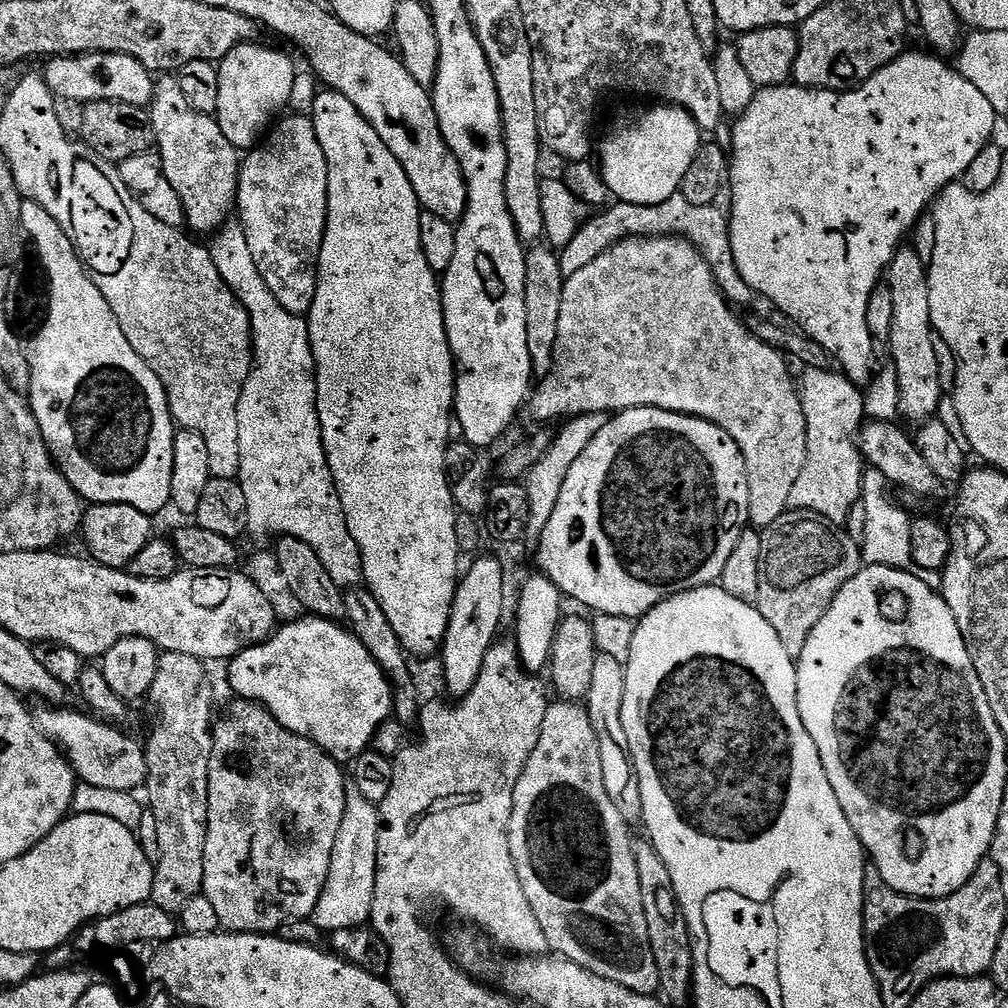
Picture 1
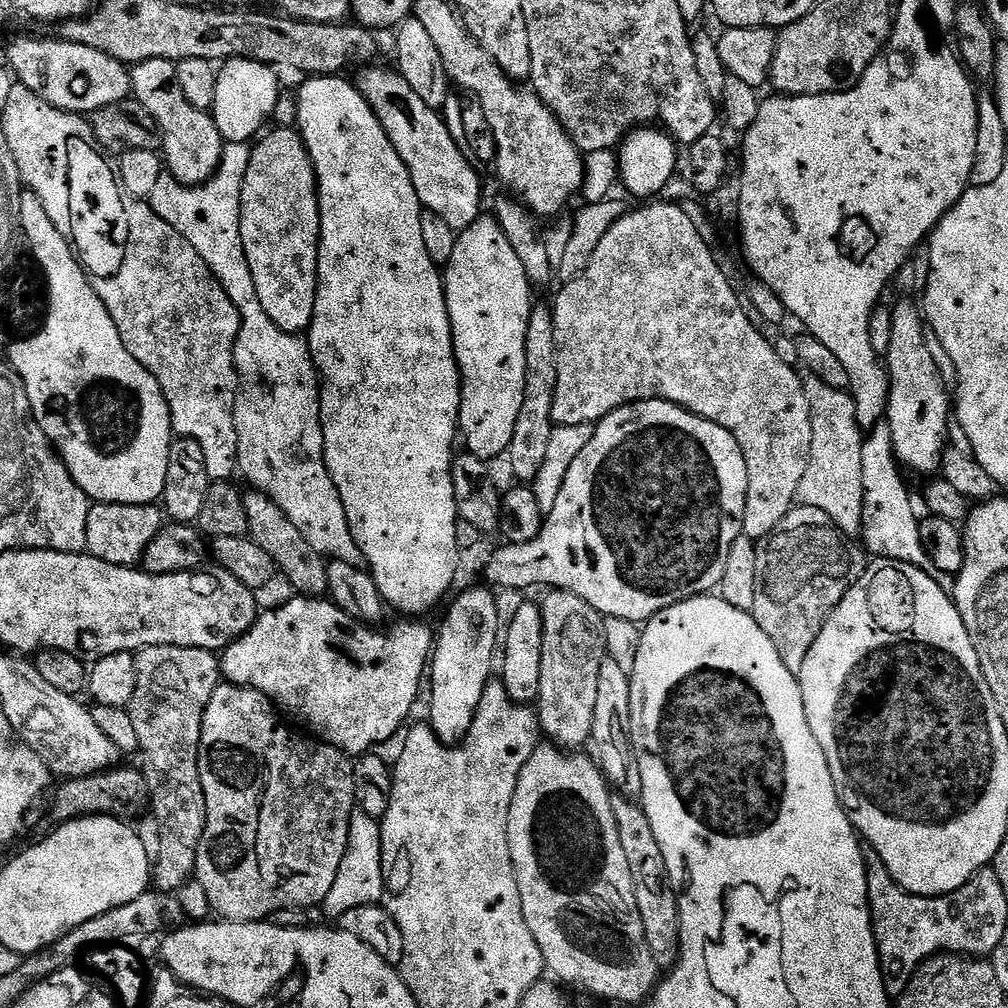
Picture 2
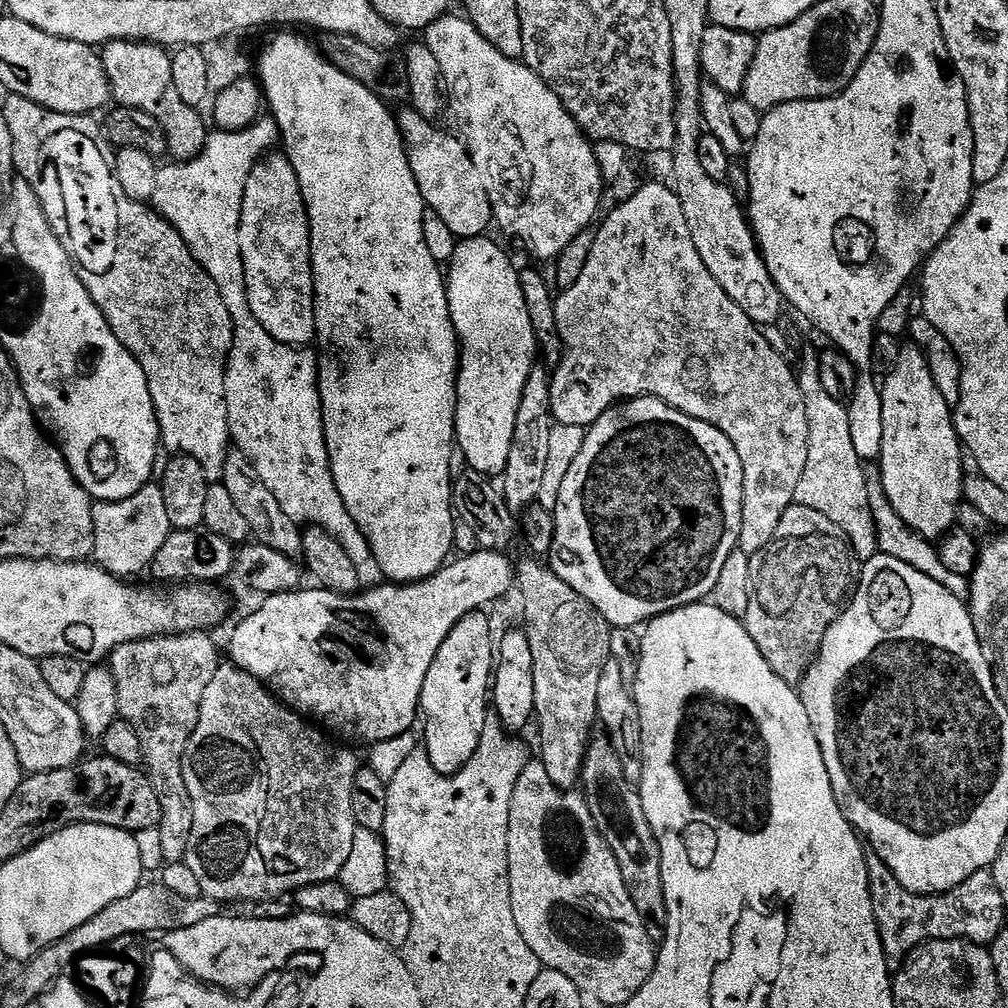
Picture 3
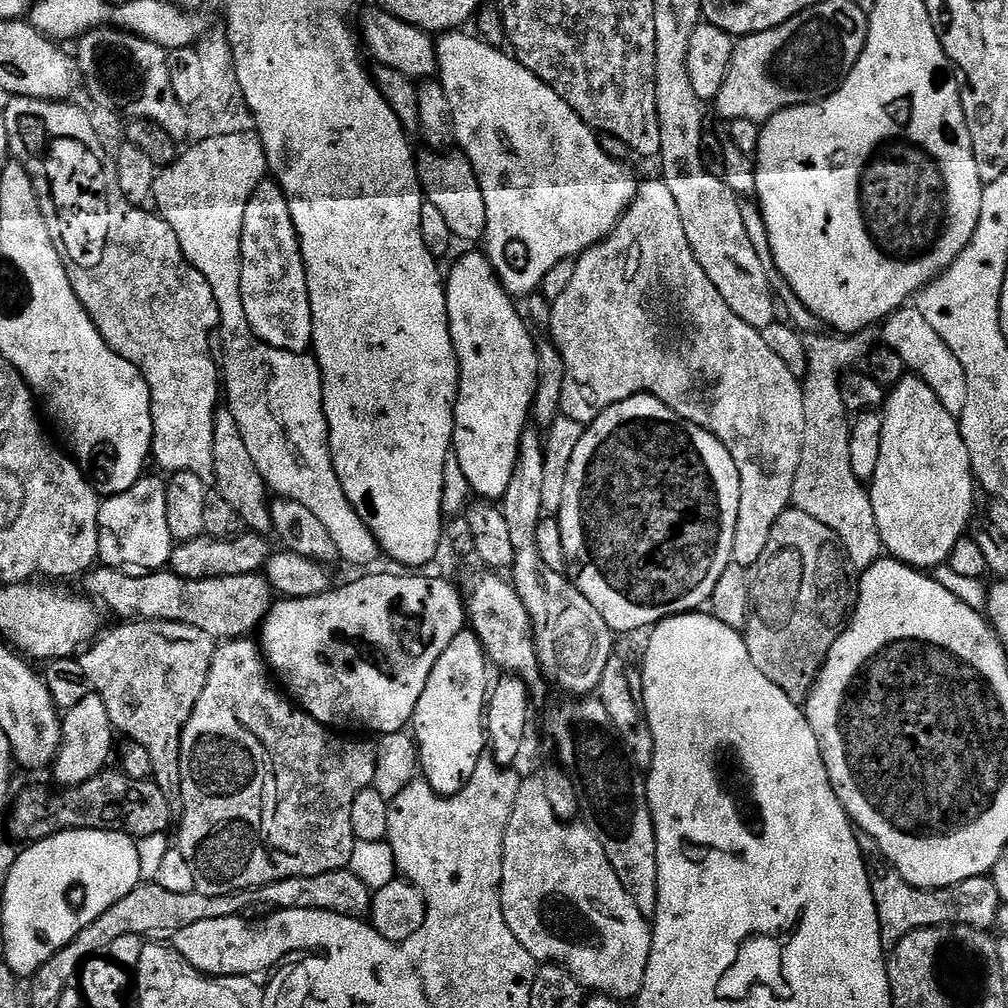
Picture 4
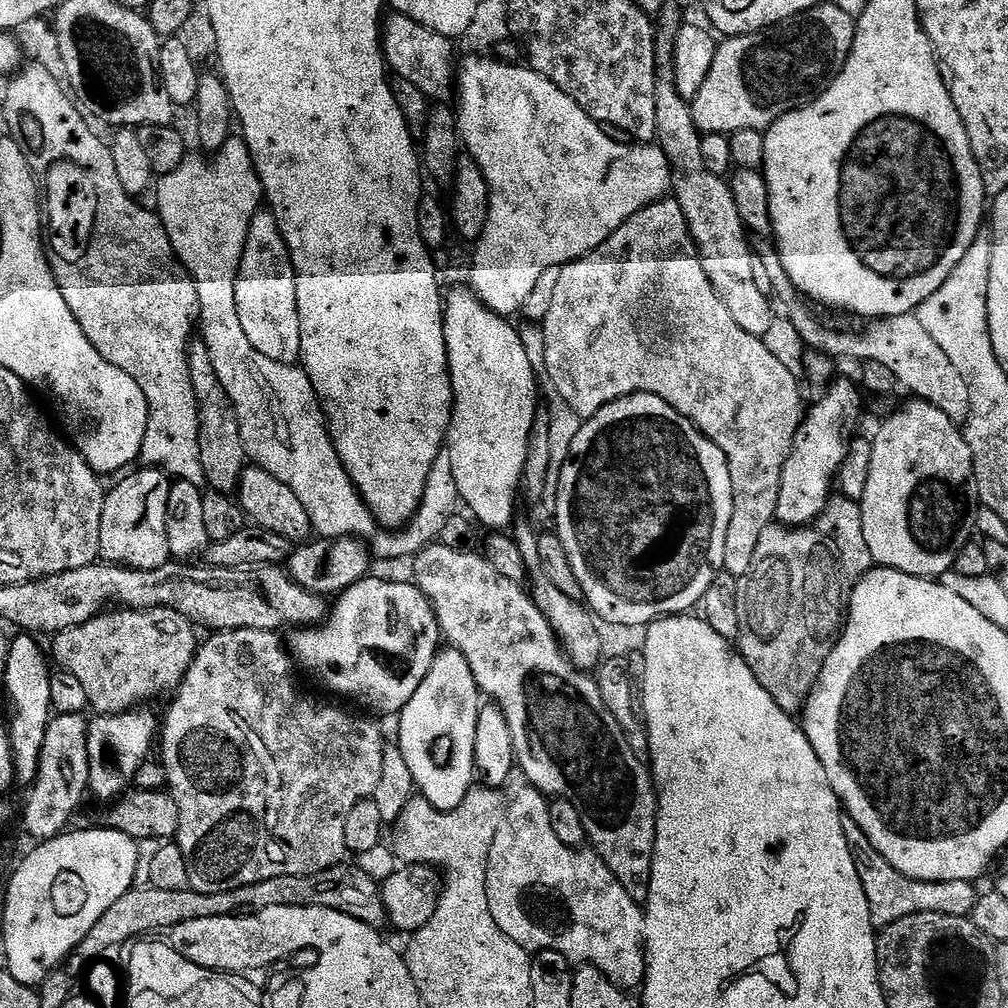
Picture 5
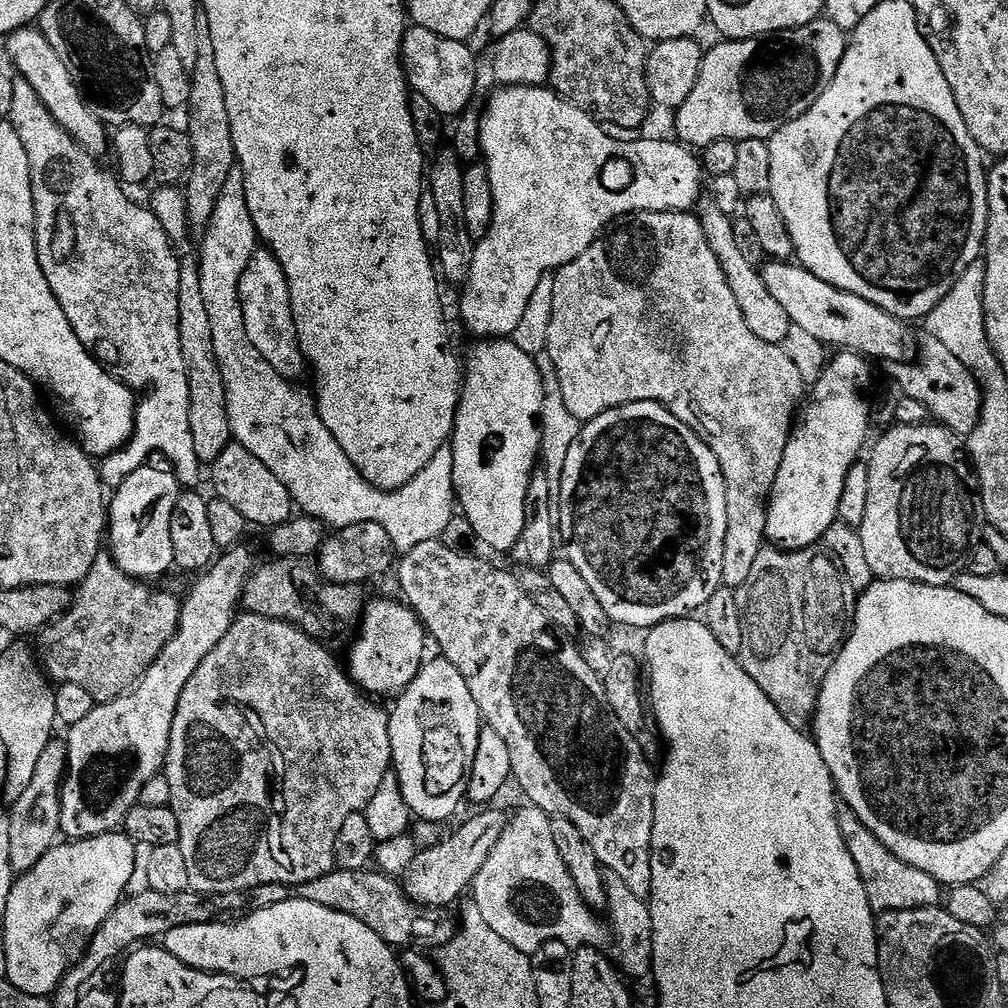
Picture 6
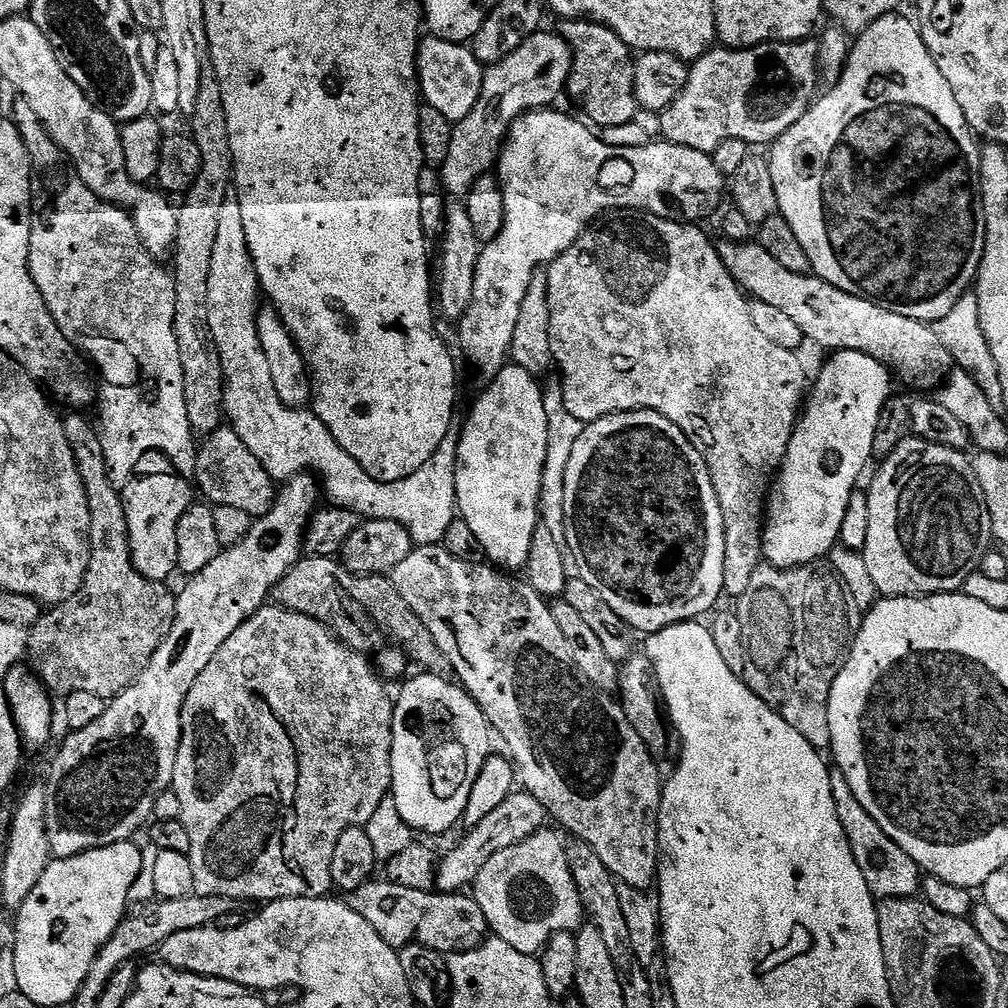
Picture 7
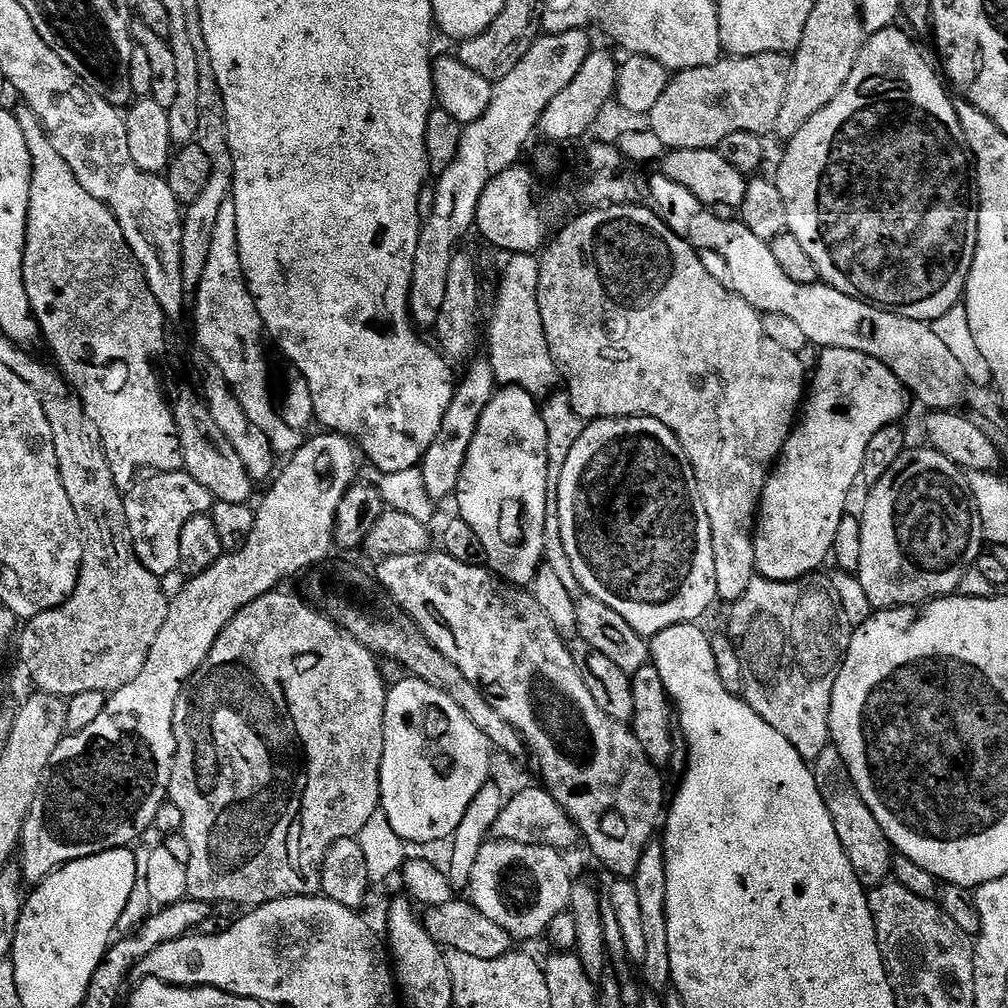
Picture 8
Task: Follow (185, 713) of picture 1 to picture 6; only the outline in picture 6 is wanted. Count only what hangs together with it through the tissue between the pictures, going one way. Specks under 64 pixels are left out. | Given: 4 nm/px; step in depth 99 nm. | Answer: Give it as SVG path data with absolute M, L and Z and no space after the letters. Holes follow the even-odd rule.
M101 554L90 574L86 574L86 578L79 584L72 607L39 633L38 656L47 675L60 684L83 686L90 693L90 698L98 702L116 700L129 691L143 678L144 671L156 661L158 654L162 654L170 638L174 638L180 621L181 601L175 600L170 593L160 588L152 587L156 586L125 574L111 555Z

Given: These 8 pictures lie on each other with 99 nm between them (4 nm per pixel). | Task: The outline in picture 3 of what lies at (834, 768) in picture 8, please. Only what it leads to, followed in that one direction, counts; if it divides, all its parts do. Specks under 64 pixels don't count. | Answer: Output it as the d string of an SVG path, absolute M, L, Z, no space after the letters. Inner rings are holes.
M871 846L865 847L864 857L870 902L874 906L874 918L889 965L899 965L919 944L928 940L969 940L971 944L990 946L1006 926L1006 905L1002 902L1002 894L998 894L998 882L994 882L991 871L970 874L966 882L948 892L917 896L915 892L906 890L898 878L894 878L886 862L882 862Z

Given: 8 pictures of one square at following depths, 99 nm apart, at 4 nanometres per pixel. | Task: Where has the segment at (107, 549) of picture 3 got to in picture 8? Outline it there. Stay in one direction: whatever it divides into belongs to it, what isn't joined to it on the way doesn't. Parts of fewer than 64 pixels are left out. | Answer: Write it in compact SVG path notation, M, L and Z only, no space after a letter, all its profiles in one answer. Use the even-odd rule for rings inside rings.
M183 470L156 472L140 479L127 489L124 497L132 545L136 557L140 559L142 566L146 566L146 570L150 570L155 576L167 578L180 566L178 538L182 538L182 526L186 526L192 516L209 515L214 501L210 490L206 490L202 482L198 482L189 472ZM144 478L145 480L140 480Z

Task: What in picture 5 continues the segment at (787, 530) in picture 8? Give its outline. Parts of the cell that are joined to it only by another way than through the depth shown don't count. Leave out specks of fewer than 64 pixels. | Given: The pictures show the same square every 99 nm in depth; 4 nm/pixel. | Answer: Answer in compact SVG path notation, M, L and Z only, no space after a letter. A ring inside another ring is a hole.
M837 379L824 400L807 409L796 436L796 445L784 468L783 484L776 507L776 520L790 528L812 526L820 519L834 492L840 467L850 447L848 423L860 412L860 396L848 380Z

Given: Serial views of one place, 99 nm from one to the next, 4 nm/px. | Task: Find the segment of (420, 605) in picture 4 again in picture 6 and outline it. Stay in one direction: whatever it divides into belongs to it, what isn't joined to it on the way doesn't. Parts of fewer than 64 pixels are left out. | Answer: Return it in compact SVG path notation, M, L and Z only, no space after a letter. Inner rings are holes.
M376 600L373 604L371 601L365 607L358 635L350 648L352 657L346 660L346 668L353 682L365 693L376 698L392 695L395 697L407 690L426 660L424 623L413 608L397 600Z

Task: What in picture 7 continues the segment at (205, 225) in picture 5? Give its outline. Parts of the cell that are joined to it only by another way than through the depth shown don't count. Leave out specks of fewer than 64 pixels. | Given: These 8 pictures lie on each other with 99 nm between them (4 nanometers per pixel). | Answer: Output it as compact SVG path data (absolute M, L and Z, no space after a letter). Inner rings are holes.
M230 198L222 206L222 218L218 222L218 242L214 242L214 258L210 262L210 294L208 295L208 313L210 314L210 330L212 331L212 340L216 343L216 349L220 355L222 362L222 370L224 371L224 403L223 411L226 413L227 423L238 434L238 438L242 438L242 442L246 442L246 446L250 450L250 454L254 454L254 458L258 458L258 462L262 462L262 466L272 476L273 481L283 482L291 480L294 476L299 476L304 473L312 473L318 477L319 483L322 485L322 492L328 495L327 503L338 508L351 508L362 518L370 520L389 520L390 522L398 522L407 530L412 539L413 545L416 546L436 546L441 543L446 534L446 530L450 526L450 522L457 519L458 509L456 506L456 446L458 436L455 431L448 432L446 438L442 438L440 443L439 453L432 457L431 464L423 464L418 470L414 470L414 474L410 474L406 478L402 478L398 482L382 482L370 478L370 474L366 474L366 470L362 470L362 466L358 462L354 462L354 458L350 458L350 454L346 454L346 450L342 450L342 446L338 446L338 442L334 438L334 434L330 434L330 430L326 430L326 426L318 419L316 413L308 408L287 408L286 405L280 402L278 398L278 390L274 390L274 378L270 378L270 366L266 362L266 354L262 354L262 346L258 342L258 330L256 329L256 314L258 311L258 303L256 304L256 296L258 297L258 281L256 279L256 271L252 265L250 258L250 250L246 246L246 230L242 226L242 210L240 203L235 198Z

